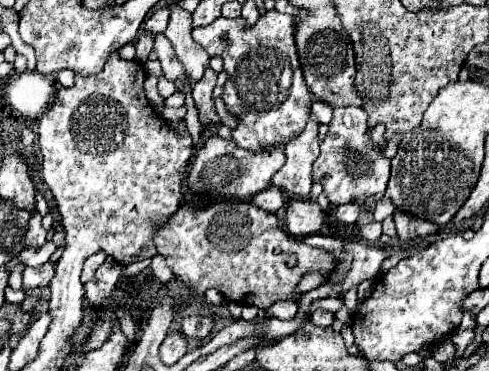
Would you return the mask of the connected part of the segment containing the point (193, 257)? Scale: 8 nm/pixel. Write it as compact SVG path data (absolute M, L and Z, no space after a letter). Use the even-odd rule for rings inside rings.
M225 201L205 207L185 205L155 229L153 241L157 253L167 259L171 271L197 295L203 295L209 287L215 287L227 301L267 309L277 299L293 297L295 285L307 271L323 269L331 273L335 269L335 261L329 251L293 239L279 227L279 223L275 225L275 219L277 217L273 213L253 207L251 201ZM275 247L281 247L283 253L277 255ZM289 255L297 255L295 269L285 267L285 259Z

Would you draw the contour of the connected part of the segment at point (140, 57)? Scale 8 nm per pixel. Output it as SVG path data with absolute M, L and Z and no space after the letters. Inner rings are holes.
M141 33L141 37L139 37L135 49L137 49L137 57L135 57L135 59L137 59L139 63L145 63L145 61L147 61L147 55L149 55L151 49L153 49L153 39L151 39L149 35Z

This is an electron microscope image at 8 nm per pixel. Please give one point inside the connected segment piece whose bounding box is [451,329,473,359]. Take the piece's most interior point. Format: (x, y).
(461, 338)

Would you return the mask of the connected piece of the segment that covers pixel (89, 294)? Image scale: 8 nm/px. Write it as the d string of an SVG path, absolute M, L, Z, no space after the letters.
M103 263L95 277L84 284L85 297L94 305L105 303L105 299L115 289L115 283L121 277L121 265L119 263Z

